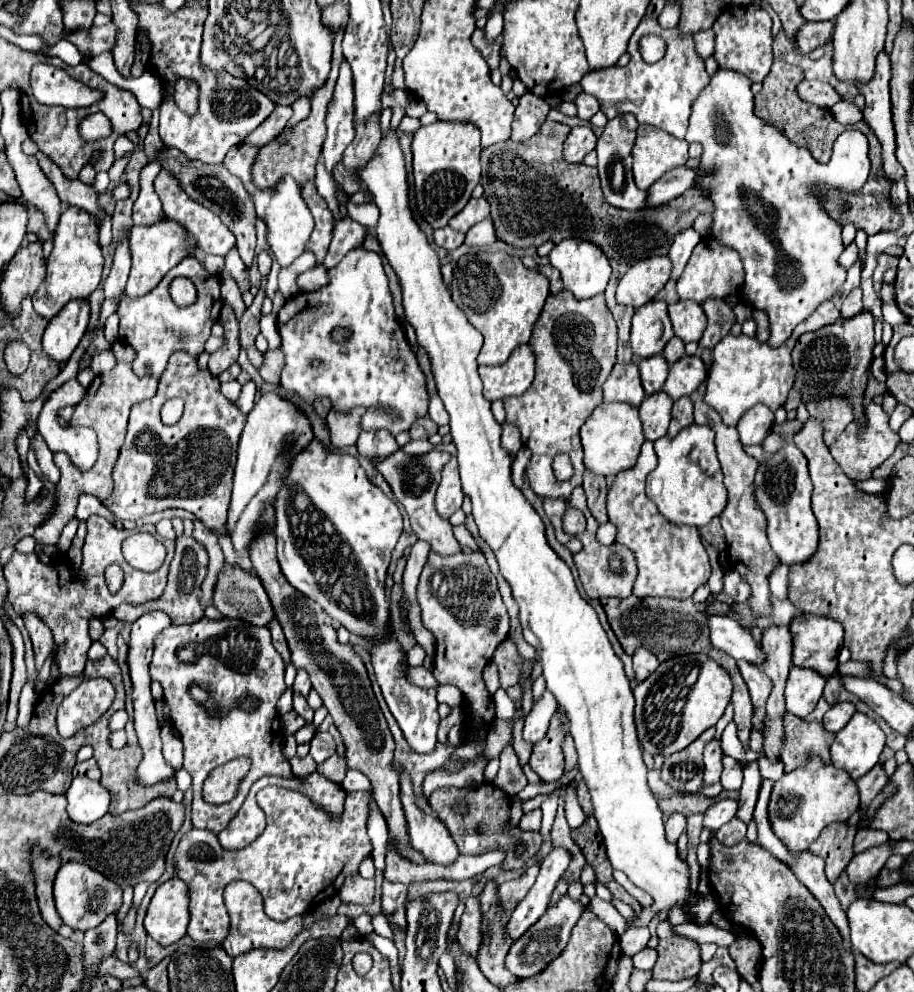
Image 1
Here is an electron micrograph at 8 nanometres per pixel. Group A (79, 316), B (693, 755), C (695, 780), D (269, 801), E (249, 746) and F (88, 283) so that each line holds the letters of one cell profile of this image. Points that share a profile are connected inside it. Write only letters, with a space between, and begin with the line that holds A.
A
B C
D
E
F

